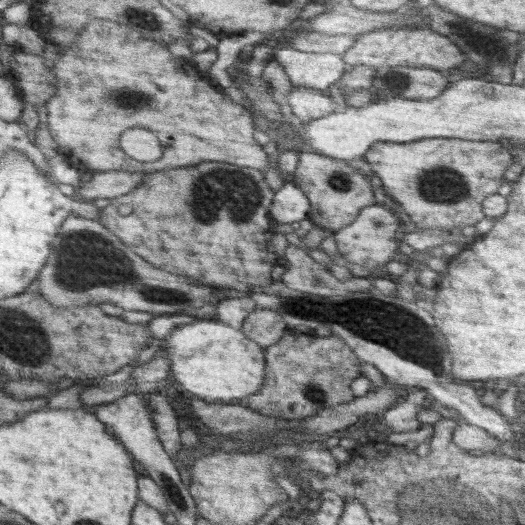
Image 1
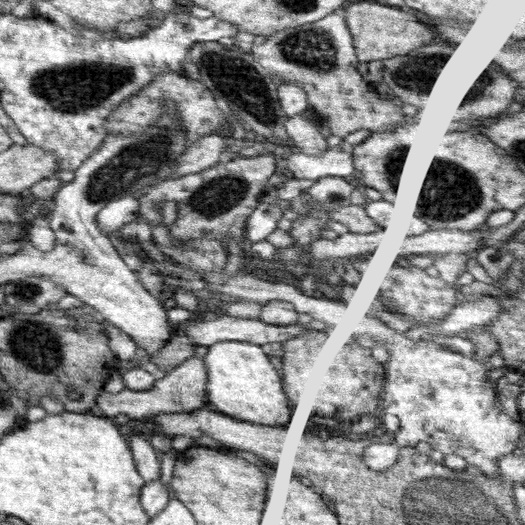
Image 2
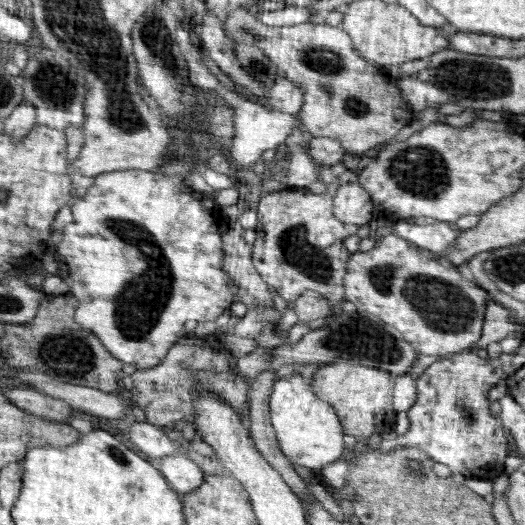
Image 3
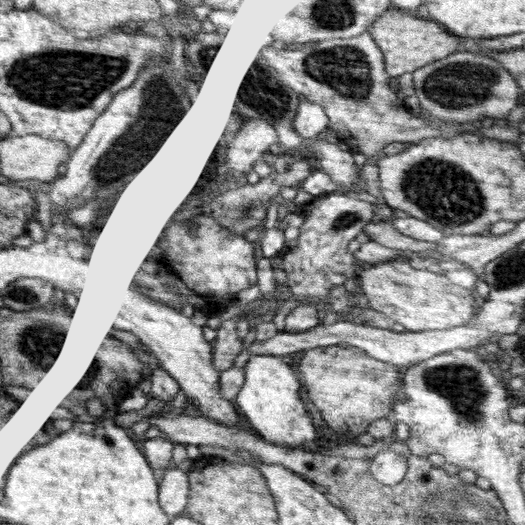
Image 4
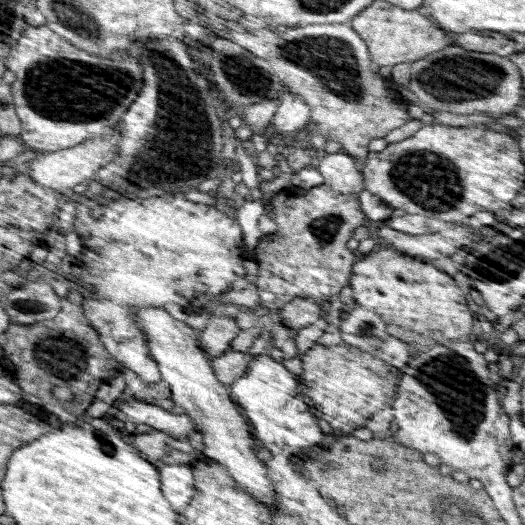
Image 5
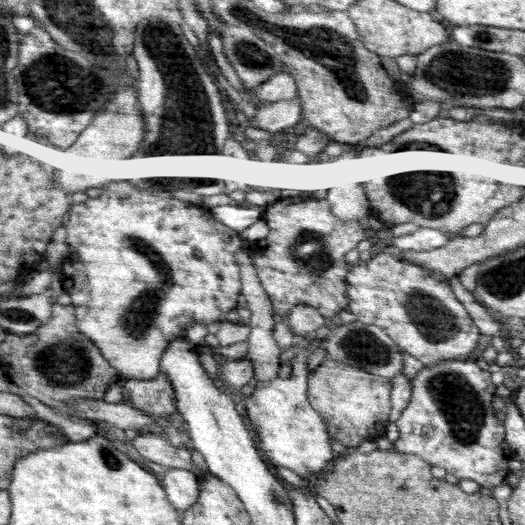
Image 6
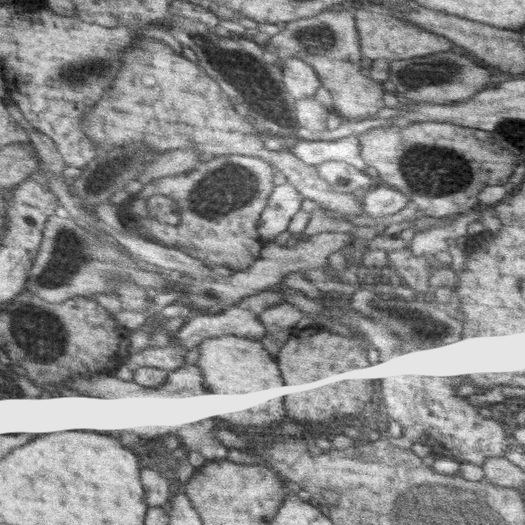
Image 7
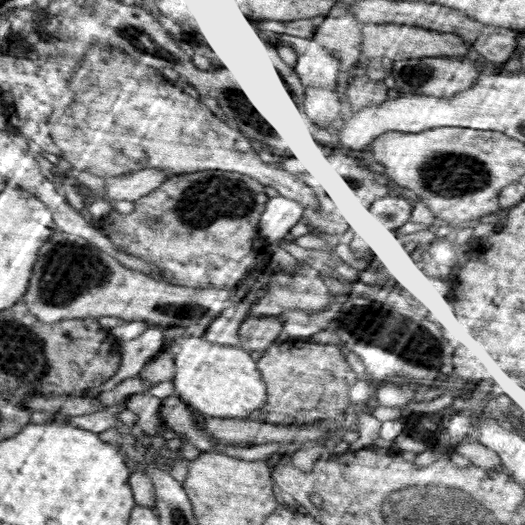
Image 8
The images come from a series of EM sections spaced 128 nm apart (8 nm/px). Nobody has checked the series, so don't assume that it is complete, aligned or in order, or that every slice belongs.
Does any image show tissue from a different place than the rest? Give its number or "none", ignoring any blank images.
none

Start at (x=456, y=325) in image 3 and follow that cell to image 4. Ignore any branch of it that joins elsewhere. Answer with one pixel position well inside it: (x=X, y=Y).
(x=420, y=300)

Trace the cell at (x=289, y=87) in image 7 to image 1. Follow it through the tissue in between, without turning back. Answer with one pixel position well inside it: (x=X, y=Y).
(x=319, y=71)

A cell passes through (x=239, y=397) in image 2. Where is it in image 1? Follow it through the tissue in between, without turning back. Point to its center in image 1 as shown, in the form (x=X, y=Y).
(x=219, y=364)

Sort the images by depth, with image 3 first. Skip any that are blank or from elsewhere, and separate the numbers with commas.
3, 6, 5, 4, 2, 7, 8, 1

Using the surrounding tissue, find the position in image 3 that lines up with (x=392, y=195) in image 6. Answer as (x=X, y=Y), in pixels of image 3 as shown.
(x=393, y=185)

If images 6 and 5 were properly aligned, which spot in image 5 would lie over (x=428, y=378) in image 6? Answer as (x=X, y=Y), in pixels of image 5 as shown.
(x=429, y=367)

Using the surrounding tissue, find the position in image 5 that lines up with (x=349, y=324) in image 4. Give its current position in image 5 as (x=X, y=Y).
(x=345, y=321)

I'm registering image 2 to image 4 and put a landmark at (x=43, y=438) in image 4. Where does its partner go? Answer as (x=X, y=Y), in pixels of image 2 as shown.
(x=26, y=428)

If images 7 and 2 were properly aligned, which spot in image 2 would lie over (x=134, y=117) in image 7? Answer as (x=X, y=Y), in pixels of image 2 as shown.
(x=131, y=127)

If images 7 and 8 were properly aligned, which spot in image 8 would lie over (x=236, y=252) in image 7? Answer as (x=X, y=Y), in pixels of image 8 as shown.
(x=225, y=264)

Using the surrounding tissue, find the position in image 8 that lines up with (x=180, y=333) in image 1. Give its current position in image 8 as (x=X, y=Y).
(x=166, y=345)

